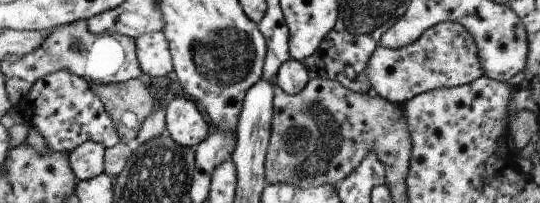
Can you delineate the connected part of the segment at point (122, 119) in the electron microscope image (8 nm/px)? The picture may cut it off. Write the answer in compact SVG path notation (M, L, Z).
M140 78L105 85L87 82L85 84L102 103L117 130L119 142L126 142L126 146L135 151L141 145L136 139L140 125L155 109L152 97Z

